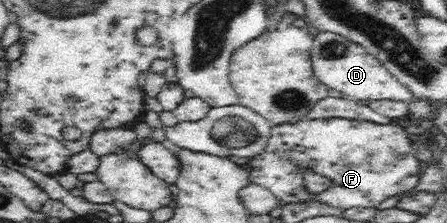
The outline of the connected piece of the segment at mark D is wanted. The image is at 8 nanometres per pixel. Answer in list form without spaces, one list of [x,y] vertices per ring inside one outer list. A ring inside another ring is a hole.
[[[320,31],[313,35],[314,53],[310,55],[314,75],[328,89],[334,89],[345,98],[362,101],[379,101],[382,99],[408,102],[413,99],[402,84],[399,84],[388,70],[378,62],[378,58],[366,53],[362,46],[355,44],[337,33]]]

